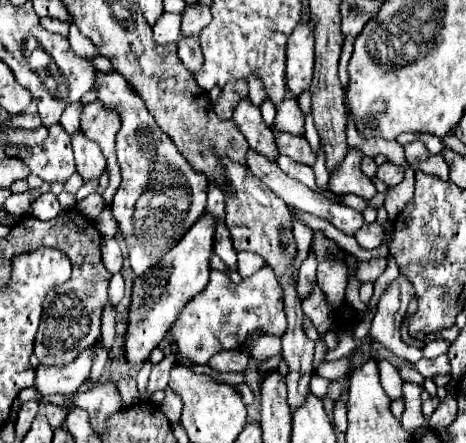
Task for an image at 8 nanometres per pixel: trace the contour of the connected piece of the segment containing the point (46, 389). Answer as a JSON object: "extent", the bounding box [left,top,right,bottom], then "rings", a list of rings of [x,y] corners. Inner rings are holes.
{"extent":[34,346,96,394],"rings":[[[90,346],[66,366],[38,366],[34,386],[40,394],[76,394],[86,382],[96,350]]]}

